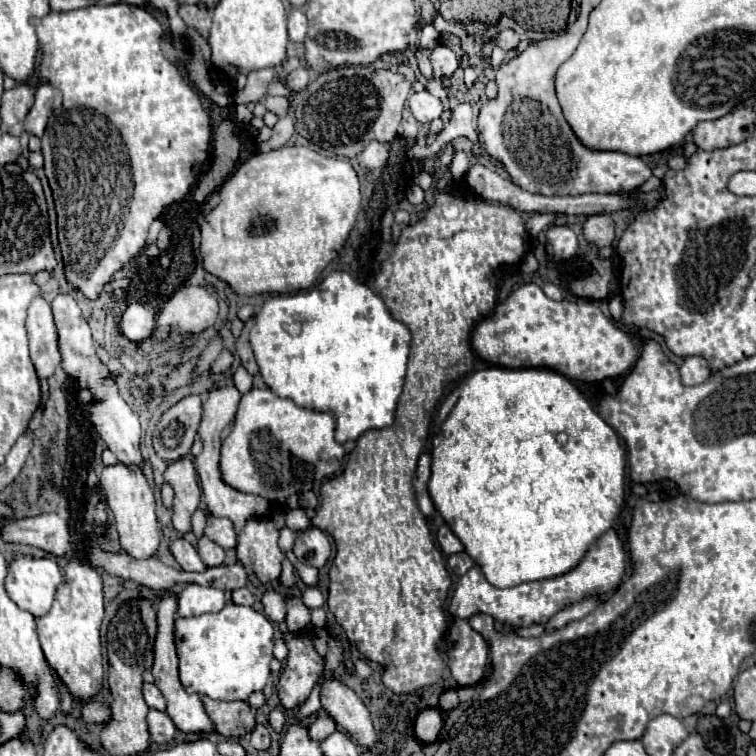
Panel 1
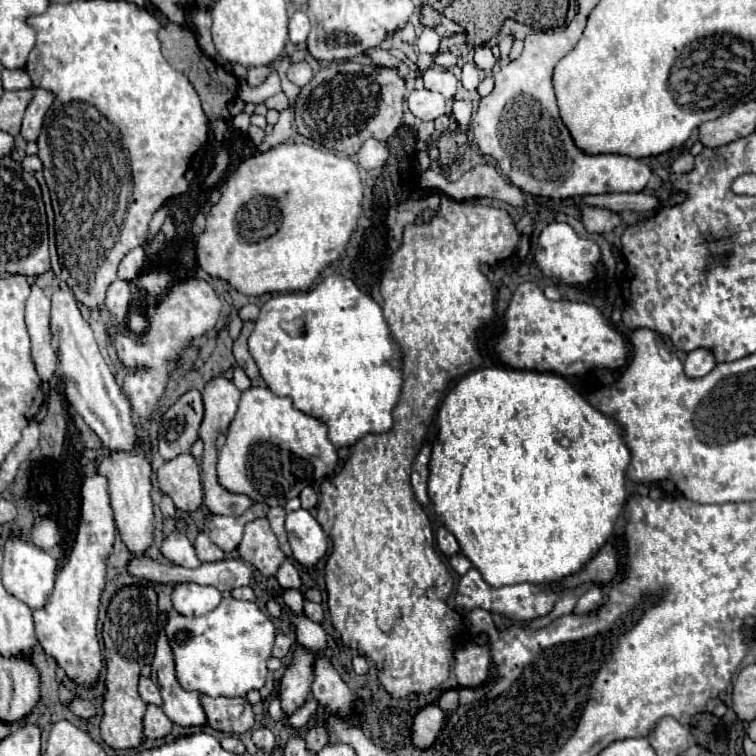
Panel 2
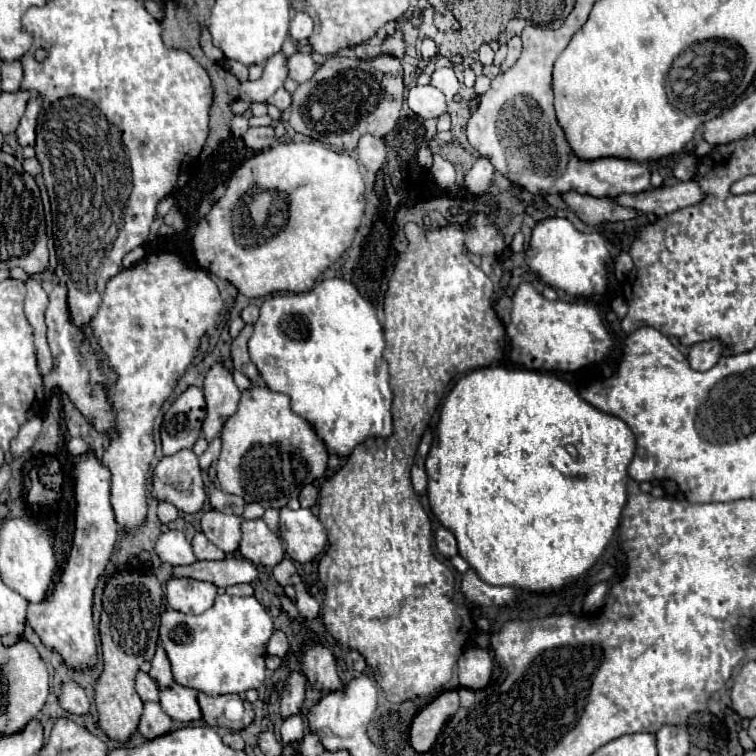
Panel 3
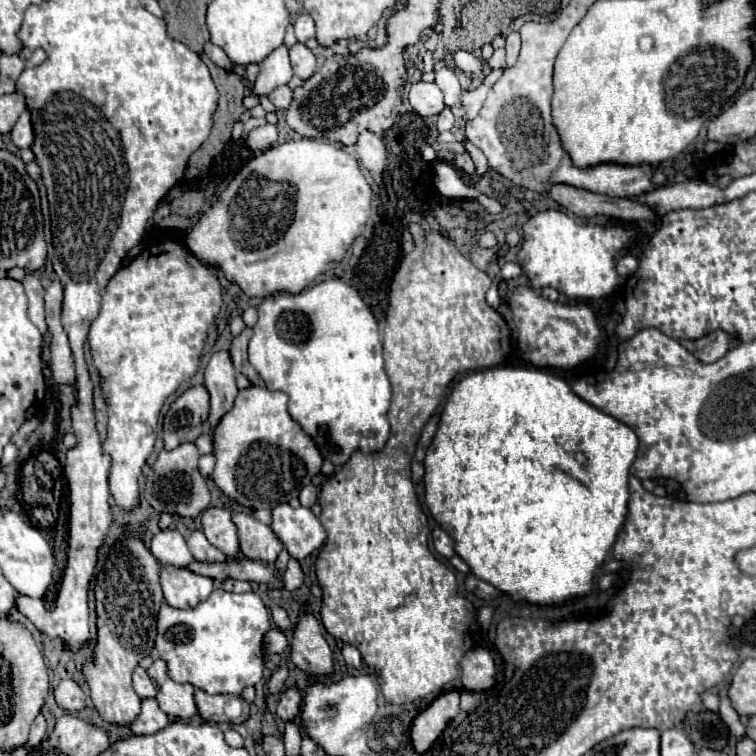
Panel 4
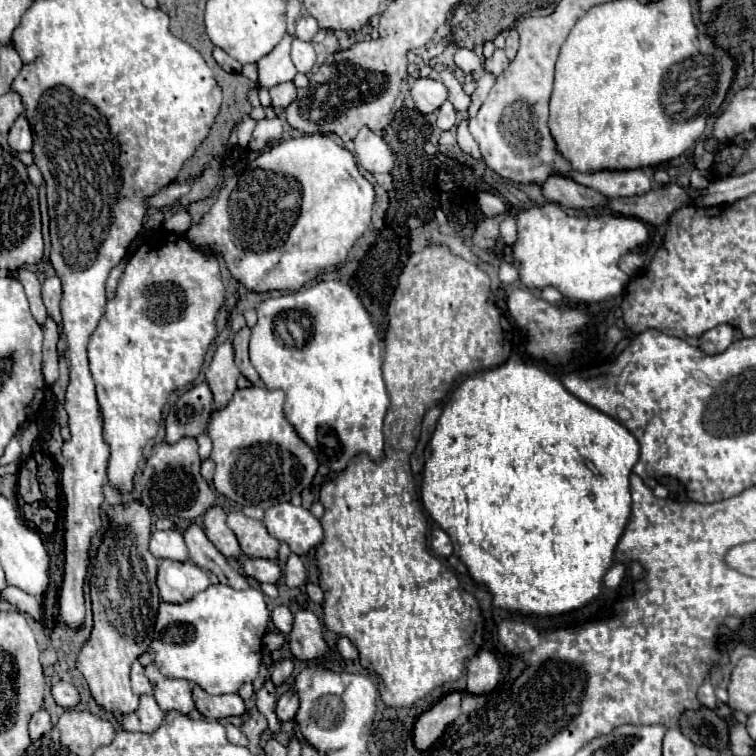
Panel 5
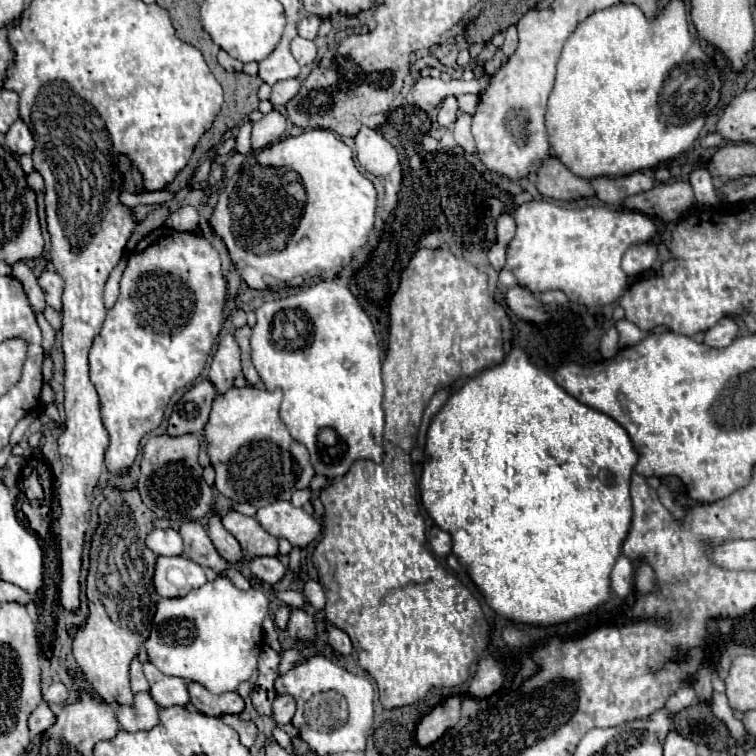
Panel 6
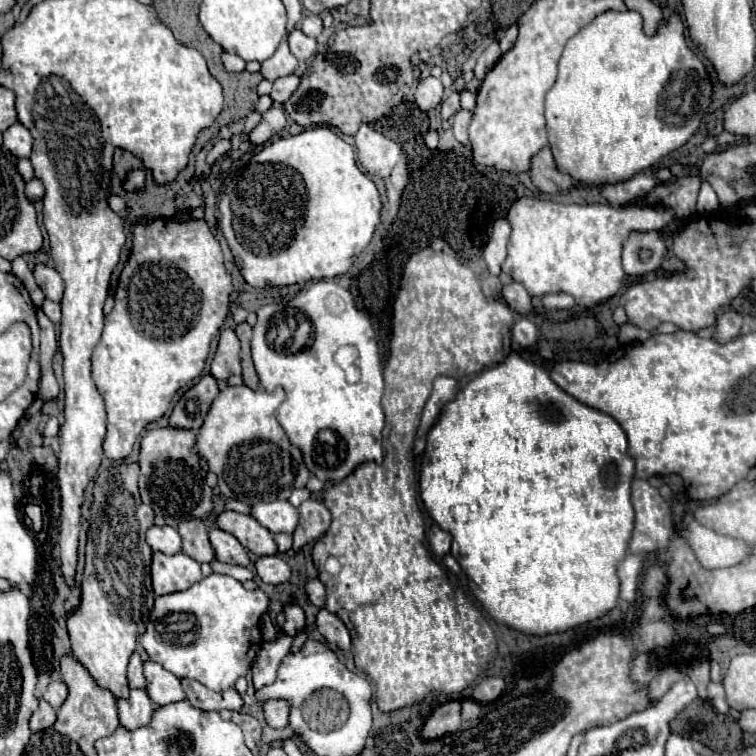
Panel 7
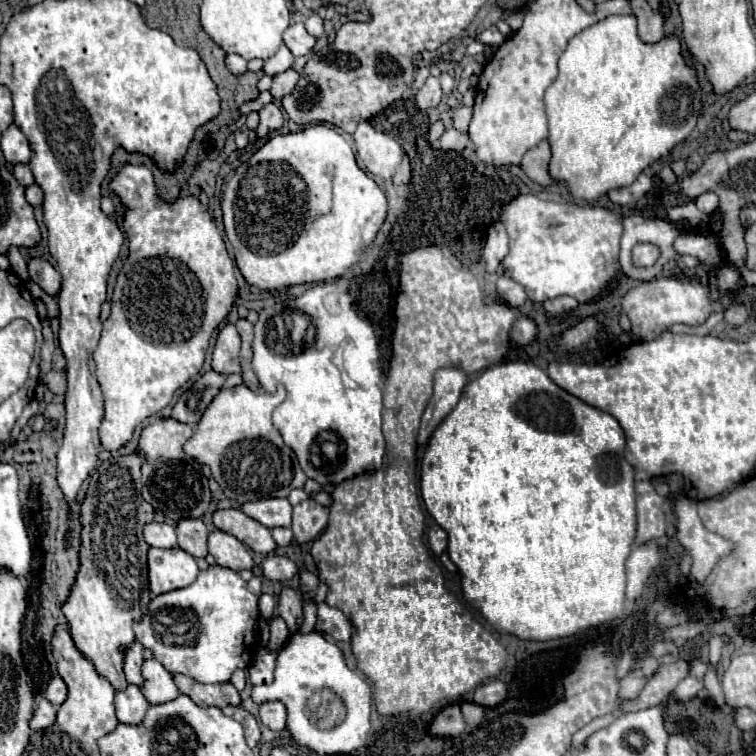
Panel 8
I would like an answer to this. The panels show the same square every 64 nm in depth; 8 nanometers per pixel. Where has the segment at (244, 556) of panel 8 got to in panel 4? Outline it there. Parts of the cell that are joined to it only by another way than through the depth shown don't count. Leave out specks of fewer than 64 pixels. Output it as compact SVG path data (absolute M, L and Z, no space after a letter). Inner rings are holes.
M206 508L202 512L202 530L212 546L222 550L228 558L240 552L236 526L232 524L232 514L226 508Z

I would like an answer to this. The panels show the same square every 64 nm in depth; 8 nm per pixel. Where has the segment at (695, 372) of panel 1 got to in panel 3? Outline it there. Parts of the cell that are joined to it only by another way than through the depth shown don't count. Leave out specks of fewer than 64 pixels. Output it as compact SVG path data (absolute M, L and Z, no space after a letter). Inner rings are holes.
M706 340L706 342L698 342L690 348L690 354L688 354L688 360L692 364L692 368L696 370L708 370L712 368L720 356L724 352L724 346L720 340Z

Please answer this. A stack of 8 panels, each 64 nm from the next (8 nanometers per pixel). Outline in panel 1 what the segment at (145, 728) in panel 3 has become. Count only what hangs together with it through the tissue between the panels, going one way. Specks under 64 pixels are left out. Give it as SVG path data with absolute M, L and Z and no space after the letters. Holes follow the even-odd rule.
M150 710L148 716L146 716L146 722L148 722L150 738L152 738L156 744L168 744L168 742L172 742L174 732L176 732L176 726L172 724L172 720L168 718L166 712Z

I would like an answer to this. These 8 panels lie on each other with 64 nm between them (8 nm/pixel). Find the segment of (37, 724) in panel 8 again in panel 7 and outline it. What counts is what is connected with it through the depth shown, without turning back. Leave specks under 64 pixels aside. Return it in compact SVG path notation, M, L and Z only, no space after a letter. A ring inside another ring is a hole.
M40 700L38 710L36 710L36 712L32 714L32 718L30 718L30 730L32 730L32 732L40 732L40 730L44 730L44 728L50 728L54 722L56 722L56 710L54 710L46 700Z

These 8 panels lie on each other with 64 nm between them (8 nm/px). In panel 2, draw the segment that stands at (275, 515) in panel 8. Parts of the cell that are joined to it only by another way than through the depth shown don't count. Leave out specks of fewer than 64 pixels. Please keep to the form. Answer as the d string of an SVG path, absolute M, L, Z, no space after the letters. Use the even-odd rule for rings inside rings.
M304 508L286 514L286 532L292 558L302 566L314 566L328 550L328 536L318 520Z

